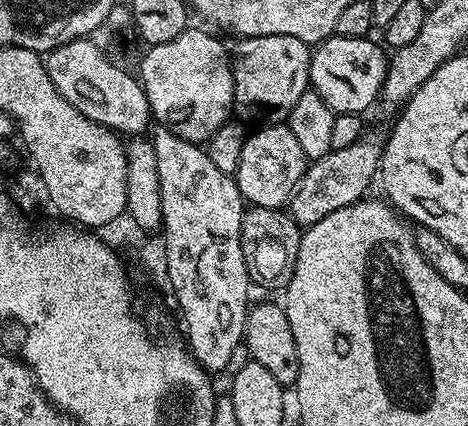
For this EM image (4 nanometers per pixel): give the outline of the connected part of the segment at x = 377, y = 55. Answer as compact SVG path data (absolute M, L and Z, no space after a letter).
M336 35L322 41L312 50L309 58L309 84L312 92L318 93L331 107L334 113L364 114L364 109L369 109L381 95L381 88L385 82L385 72L389 66L387 53L380 44L379 46L369 37L338 37Z

